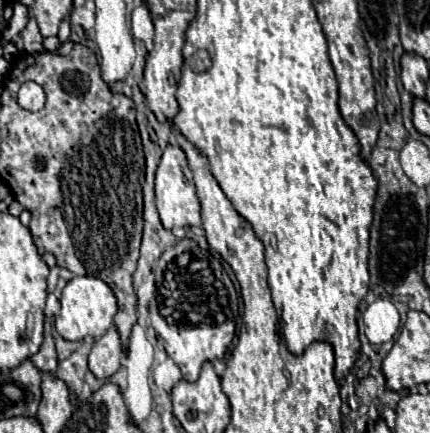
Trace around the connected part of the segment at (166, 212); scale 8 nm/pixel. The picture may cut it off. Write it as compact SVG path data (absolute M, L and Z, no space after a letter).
M167 145L167 149L161 155L161 161L157 167L157 177L155 177L155 197L157 197L159 217L161 217L165 229L201 225L199 199L195 193L193 175L191 175L191 169L187 167L187 159L185 159L183 149L177 145Z

